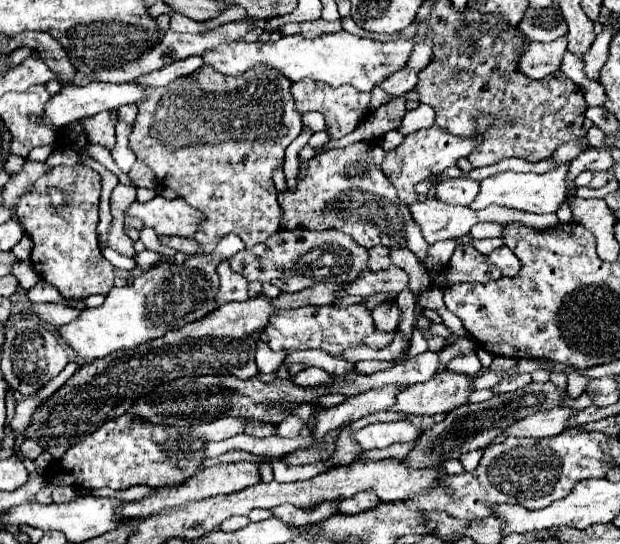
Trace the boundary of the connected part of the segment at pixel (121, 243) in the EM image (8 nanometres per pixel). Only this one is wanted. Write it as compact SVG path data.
M112 214L114 222L112 222L112 230L110 230L110 248L116 250L118 254L124 254L128 258L136 258L136 250L134 250L134 242L124 236L124 218L122 214Z

